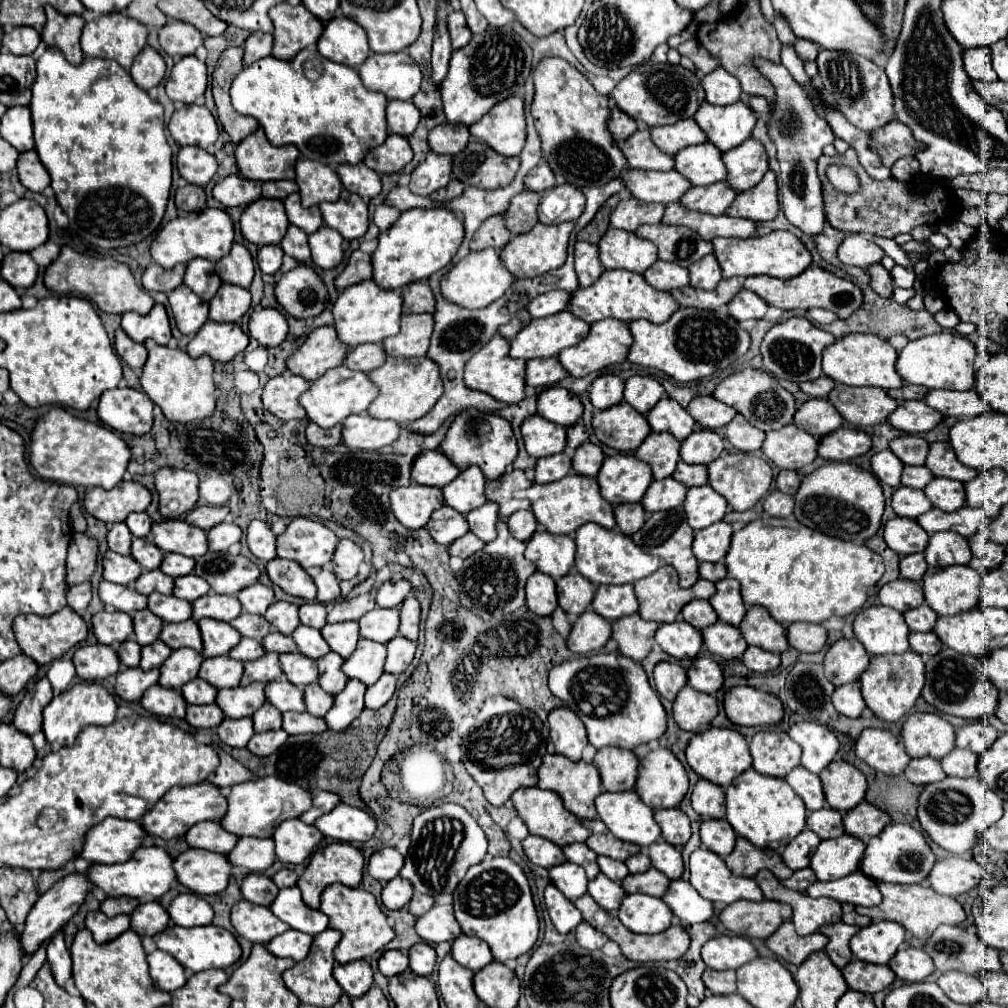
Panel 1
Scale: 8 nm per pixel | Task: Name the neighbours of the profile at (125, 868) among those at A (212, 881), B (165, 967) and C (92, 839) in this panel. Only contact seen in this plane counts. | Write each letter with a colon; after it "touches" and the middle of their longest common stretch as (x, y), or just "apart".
A: touches (174, 871)
B: apart
C: touches (117, 862)

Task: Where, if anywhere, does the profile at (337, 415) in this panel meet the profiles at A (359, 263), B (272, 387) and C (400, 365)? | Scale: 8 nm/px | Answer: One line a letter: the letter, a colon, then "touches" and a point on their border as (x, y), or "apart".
A: apart
B: touches (301, 404)
C: touches (378, 390)

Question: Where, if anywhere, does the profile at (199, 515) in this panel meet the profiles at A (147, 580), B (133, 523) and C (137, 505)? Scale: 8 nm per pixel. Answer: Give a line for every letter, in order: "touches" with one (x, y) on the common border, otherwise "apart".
A: apart
B: apart
C: apart

